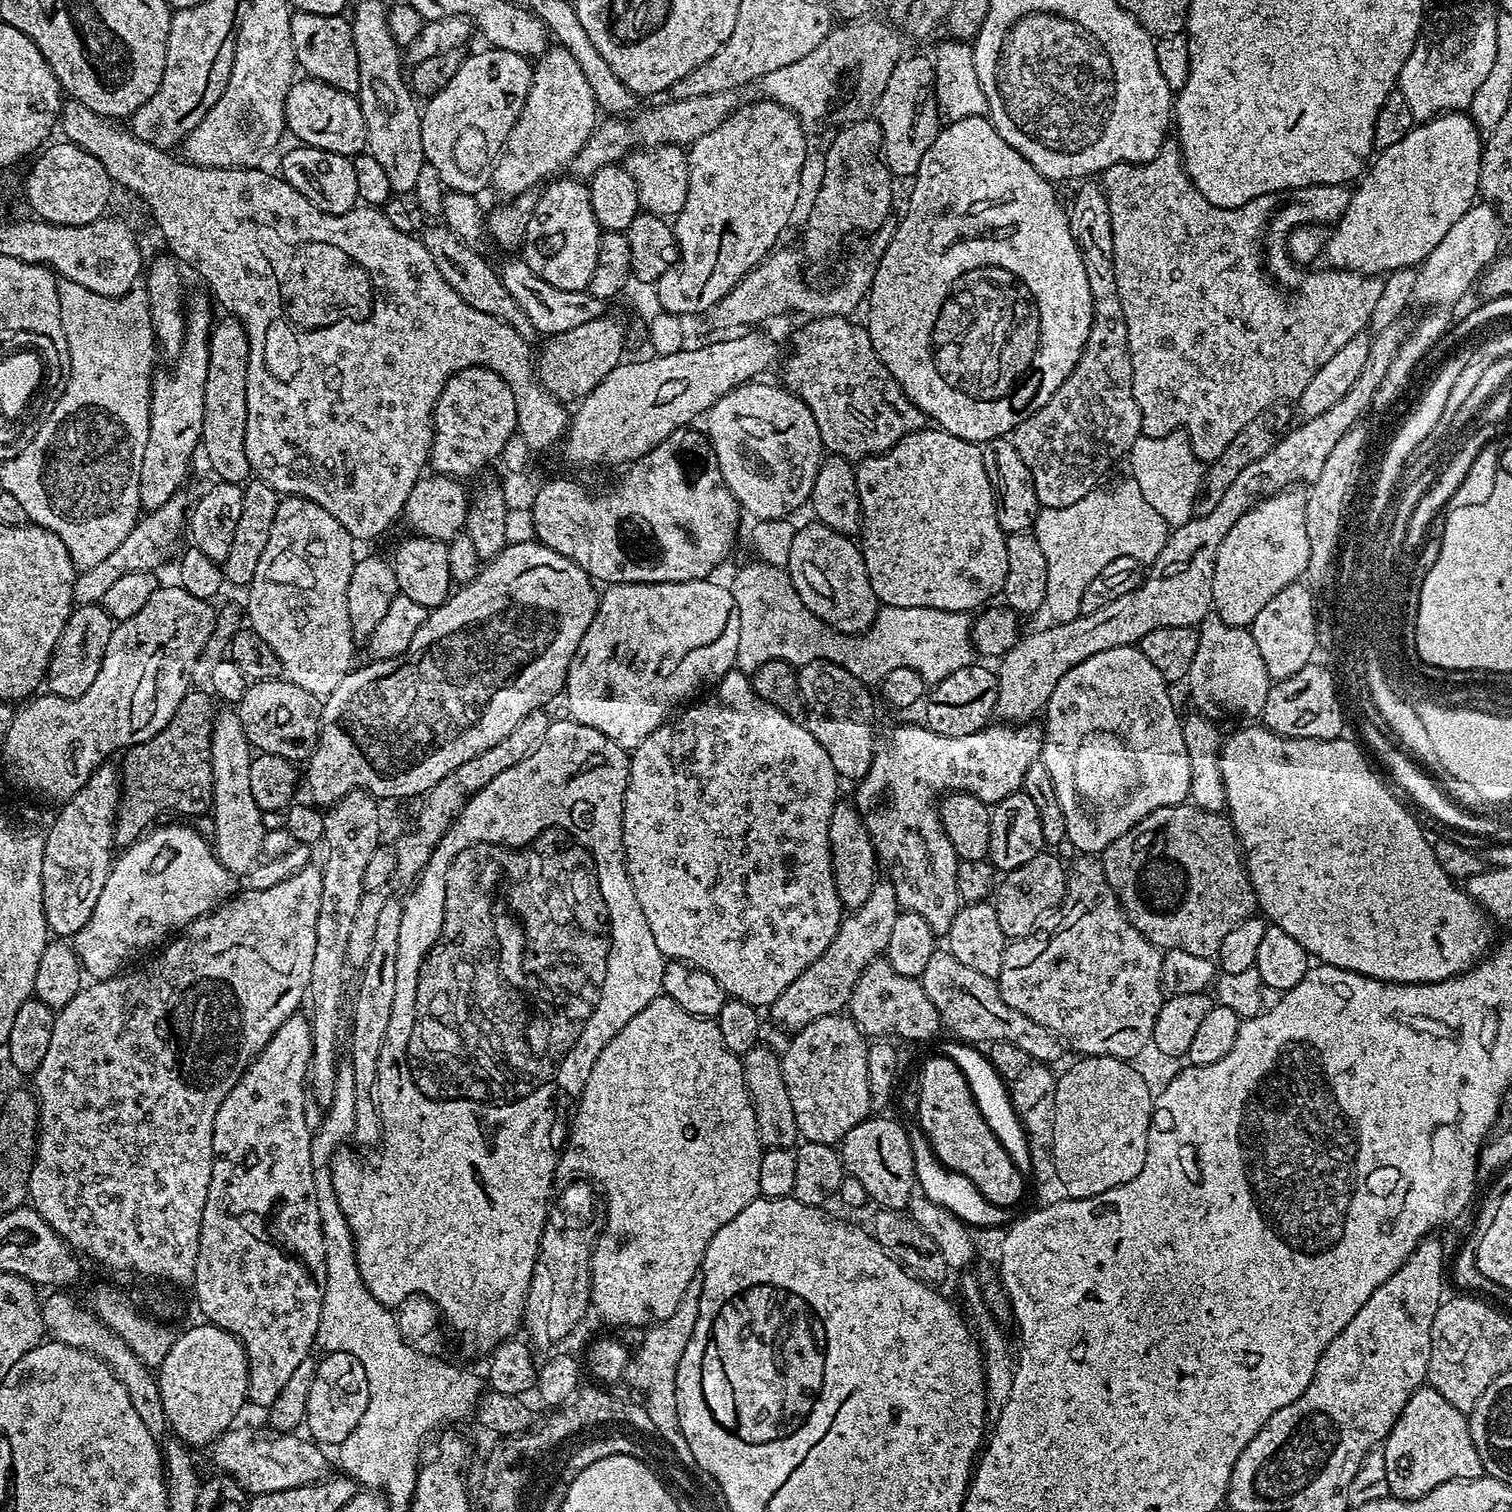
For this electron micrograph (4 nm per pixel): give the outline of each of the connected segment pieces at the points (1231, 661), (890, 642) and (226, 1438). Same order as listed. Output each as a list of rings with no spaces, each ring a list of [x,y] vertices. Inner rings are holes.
[[[1210,614],[1207,617],[1207,619],[1205,619],[1203,623],[1199,625],[1198,631],[1199,631],[1198,650],[1195,652],[1194,661],[1191,663],[1190,670],[1188,671],[1188,675],[1186,677],[1186,685],[1188,684],[1192,702],[1196,706],[1195,711],[1203,716],[1206,716],[1209,719],[1220,718],[1220,715],[1226,712],[1230,714],[1248,714],[1250,716],[1256,715],[1256,717],[1258,715],[1261,715],[1265,708],[1266,697],[1271,688],[1272,681],[1269,678],[1269,671],[1266,668],[1266,662],[1264,662],[1262,654],[1259,653],[1258,644],[1256,641],[1254,641],[1251,631],[1245,628],[1232,627],[1228,623],[1222,622],[1220,617],[1215,614]]]
[[[757,562],[744,564],[736,572],[736,577],[730,581],[732,597],[738,606],[738,654],[735,667],[739,671],[750,674],[762,662],[785,660],[788,664],[799,666],[815,660],[829,660],[842,670],[854,674],[864,684],[869,686],[883,681],[890,670],[909,668],[914,670],[925,685],[934,686],[942,678],[950,678],[954,670],[962,670],[967,664],[973,663],[974,645],[972,639],[973,621],[967,612],[947,612],[933,608],[889,608],[881,607],[876,613],[876,622],[866,632],[853,634],[837,632],[831,624],[819,620],[811,610],[804,605],[802,598],[794,590],[792,580],[783,568],[775,568],[772,564]]]
[[[233,1426],[211,1445],[213,1469],[233,1476],[245,1492],[261,1496],[264,1492],[290,1490],[294,1486],[319,1484],[329,1475],[328,1456],[321,1445],[300,1434],[255,1432],[252,1428]]]

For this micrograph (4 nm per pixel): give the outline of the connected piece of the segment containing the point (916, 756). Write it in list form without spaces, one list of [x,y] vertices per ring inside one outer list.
[[[920,722],[904,724],[893,730],[885,748],[880,746],[875,749],[870,770],[855,785],[854,805],[864,817],[877,861],[888,867],[887,879],[891,881],[903,911],[922,914],[936,933],[947,934],[962,907],[958,894],[961,859],[956,855],[954,846],[950,846],[950,838],[940,822],[938,801],[945,794],[965,792],[984,804],[994,806],[999,800],[1005,800],[1023,789],[1026,772],[1035,760],[1041,759],[1043,750],[1044,734],[1041,725],[1036,722],[996,722],[981,728],[979,732],[962,736],[938,734]]]

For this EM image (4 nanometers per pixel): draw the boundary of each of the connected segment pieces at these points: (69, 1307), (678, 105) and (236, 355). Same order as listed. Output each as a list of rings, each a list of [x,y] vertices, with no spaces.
[[[56,1290],[53,1296],[44,1296],[40,1305],[40,1313],[44,1319],[44,1331],[55,1343],[69,1344],[75,1348],[82,1349],[83,1352],[91,1352],[99,1358],[109,1370],[126,1386],[126,1394],[130,1394],[130,1406],[134,1406],[138,1418],[142,1418],[142,1423],[146,1425],[146,1430],[157,1440],[163,1441],[169,1435],[170,1429],[168,1419],[162,1410],[162,1394],[160,1393],[160,1381],[157,1373],[153,1369],[147,1368],[126,1346],[126,1342],[114,1330],[110,1330],[100,1321],[100,1317],[88,1312],[84,1308],[76,1305],[76,1300],[72,1296],[67,1296],[67,1291]]]
[[[723,92],[685,100],[669,99],[668,104],[648,108],[645,112],[637,111],[631,118],[608,118],[605,124],[604,121],[597,123],[591,138],[585,142],[582,150],[578,150],[578,154],[572,160],[571,175],[576,178],[590,178],[604,166],[621,163],[633,152],[645,148],[657,148],[663,144],[690,146],[695,140],[702,138],[702,134],[710,134],[710,130],[718,130],[718,126],[726,122],[726,118],[738,107],[736,98],[738,98],[736,92]]]
[[[228,314],[223,317],[225,320],[215,325],[208,343],[208,373],[206,374],[206,398],[204,399],[204,425],[202,426],[202,452],[208,455],[208,464],[217,472],[219,479],[225,484],[243,485],[253,475],[250,466],[250,458],[246,458],[246,378],[248,377],[248,359],[250,358],[250,342],[248,335],[240,320]]]

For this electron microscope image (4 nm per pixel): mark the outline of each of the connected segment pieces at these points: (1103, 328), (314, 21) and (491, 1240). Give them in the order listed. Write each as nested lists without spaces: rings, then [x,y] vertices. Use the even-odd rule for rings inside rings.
[[[1084,182],[1079,185],[1079,187],[1081,186],[1080,193],[1077,194],[1076,201],[1073,202],[1072,208],[1070,204],[1070,219],[1068,225],[1072,231],[1074,242],[1082,254],[1082,262],[1086,266],[1086,280],[1090,282],[1092,305],[1094,306],[1092,330],[1088,335],[1088,342],[1084,347],[1084,353],[1080,356],[1080,361],[1076,363],[1076,369],[1073,370],[1066,382],[1056,391],[1054,398],[1050,398],[1050,402],[1046,402],[1046,406],[1042,406],[1042,410],[1038,410],[1030,418],[1026,418],[1026,422],[1022,422],[1010,433],[1013,446],[1018,450],[1018,454],[1022,454],[1022,462],[1026,462],[1026,466],[1030,466],[1030,474],[1034,478],[1034,486],[1038,490],[1038,502],[1041,508],[1074,506],[1074,502],[1086,498],[1086,494],[1097,491],[1098,485],[1101,483],[1099,480],[1102,479],[1119,460],[1121,463],[1121,461],[1127,457],[1128,451],[1134,446],[1134,442],[1142,435],[1140,427],[1144,421],[1144,415],[1140,413],[1140,407],[1132,393],[1132,379],[1134,378],[1132,351],[1130,350],[1130,338],[1128,337],[1128,327],[1126,326],[1126,314],[1122,314],[1122,298],[1118,298],[1118,278],[1114,274],[1114,230],[1112,229],[1112,215],[1110,214],[1110,206],[1108,205],[1108,194],[1099,183],[1088,183],[1092,182]]]
[[[293,11],[290,22],[290,38],[294,38],[294,54],[297,65],[304,68],[309,77],[323,84],[334,86],[343,92],[356,94],[359,90],[358,54],[355,52],[352,25],[343,15],[306,14]]]
[[[571,718],[553,719],[550,726],[550,734],[546,734],[546,742],[542,742],[539,750],[534,750],[530,758],[522,758],[518,766],[510,766],[498,774],[483,788],[468,798],[460,815],[452,821],[447,832],[436,844],[428,864],[415,881],[412,893],[408,900],[403,901],[404,914],[402,916],[402,930],[398,936],[398,986],[394,990],[394,1010],[390,1010],[390,1026],[386,1026],[386,1038],[382,1042],[382,1054],[378,1058],[378,1078],[376,1079],[375,1097],[380,1106],[380,1121],[384,1123],[384,1138],[382,1151],[379,1153],[380,1161],[376,1168],[363,1164],[352,1152],[340,1150],[333,1155],[330,1163],[332,1169],[332,1182],[334,1194],[338,1198],[338,1206],[346,1218],[346,1222],[352,1231],[352,1237],[356,1243],[356,1257],[358,1258],[358,1270],[362,1274],[362,1282],[370,1290],[370,1294],[378,1302],[389,1306],[399,1306],[404,1300],[411,1296],[425,1296],[436,1304],[443,1323],[449,1324],[470,1347],[476,1352],[491,1353],[493,1348],[498,1347],[504,1340],[513,1339],[517,1335],[516,1327],[524,1316],[524,1303],[528,1300],[528,1283],[532,1275],[538,1272],[539,1242],[542,1238],[544,1224],[547,1222],[550,1201],[553,1199],[552,1179],[557,1179],[560,1166],[560,1153],[563,1152],[566,1141],[570,1136],[570,1117],[579,1101],[580,1095],[584,1092],[586,1078],[590,1078],[590,1070],[594,1070],[594,1062],[598,1062],[598,1054],[607,1046],[614,1034],[634,1018],[654,998],[662,992],[662,970],[666,958],[658,950],[654,943],[654,934],[650,934],[650,925],[646,922],[646,914],[642,914],[642,906],[638,906],[638,898],[634,894],[634,886],[630,882],[628,864],[624,861],[624,843],[622,842],[622,814],[624,813],[624,795],[628,785],[628,765],[630,763],[629,753],[622,746],[610,742],[606,734],[594,730],[590,726],[582,726],[578,721]]]

